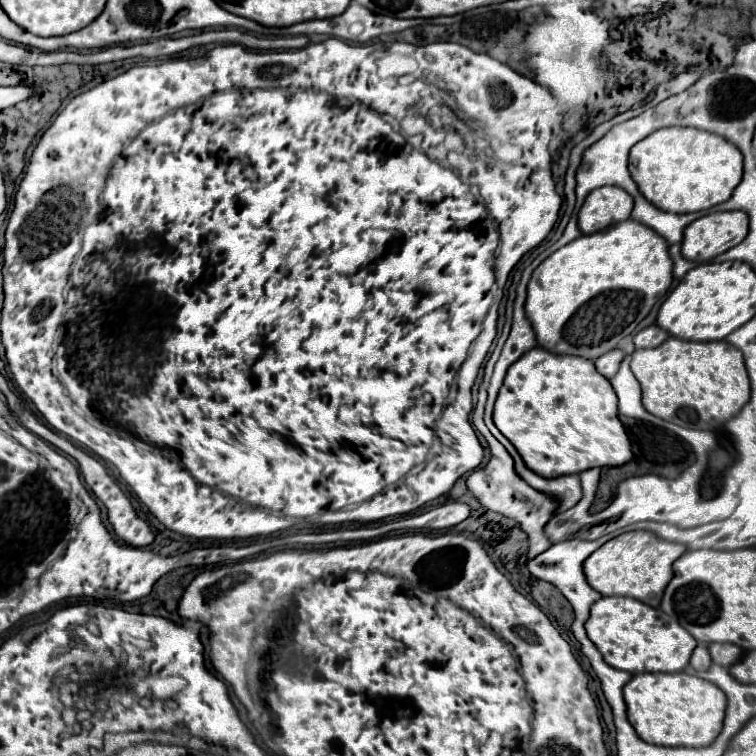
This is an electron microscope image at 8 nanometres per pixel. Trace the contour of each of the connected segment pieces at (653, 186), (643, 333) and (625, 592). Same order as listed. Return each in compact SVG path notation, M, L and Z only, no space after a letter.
M662 128L630 150L628 170L644 198L664 212L702 212L726 202L742 180L742 154L720 136L694 128Z
M652 324L652 326L640 330L640 332L634 336L634 346L636 346L636 348L656 348L656 346L660 346L666 338L668 338L668 332L662 330L660 326Z
M624 532L608 540L586 558L584 574L588 578L588 584L602 596L630 596L658 608L664 588L672 576L672 562L682 556L682 552L686 552L684 544L662 540L654 532Z

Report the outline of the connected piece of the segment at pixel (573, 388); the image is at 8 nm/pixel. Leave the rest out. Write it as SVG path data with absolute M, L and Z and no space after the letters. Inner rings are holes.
M532 348L526 356L520 356L506 372L494 404L492 420L496 428L514 444L524 464L544 478L580 474L596 466L622 466L632 460L630 440L618 420L618 398L614 388L594 368L594 362L580 356L556 356L544 348Z

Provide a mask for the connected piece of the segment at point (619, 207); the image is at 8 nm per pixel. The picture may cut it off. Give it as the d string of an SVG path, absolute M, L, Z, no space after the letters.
M602 186L586 198L578 212L578 228L582 234L594 234L610 224L630 218L632 196L618 186Z

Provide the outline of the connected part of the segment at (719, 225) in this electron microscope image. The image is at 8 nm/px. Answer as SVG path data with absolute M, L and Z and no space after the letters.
M712 212L684 230L682 254L694 262L710 262L740 244L748 234L744 212Z

